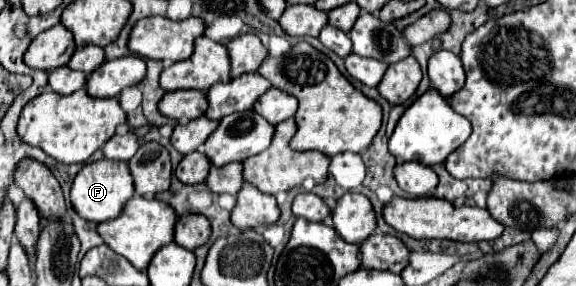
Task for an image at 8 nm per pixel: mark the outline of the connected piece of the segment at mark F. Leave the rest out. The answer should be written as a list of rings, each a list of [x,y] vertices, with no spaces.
[[[99,159],[93,163],[85,163],[77,173],[71,187],[71,205],[73,209],[87,221],[103,223],[117,217],[123,211],[123,205],[133,197],[133,177],[127,169],[125,161]]]

